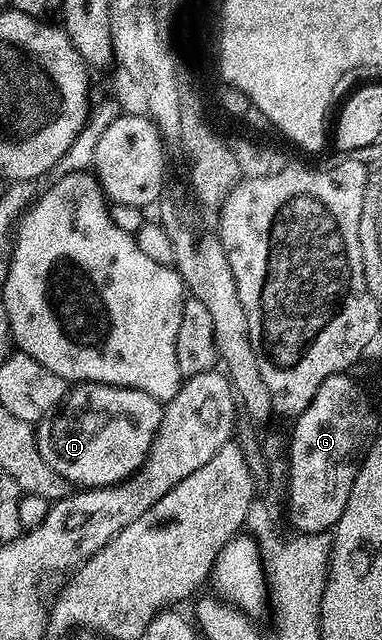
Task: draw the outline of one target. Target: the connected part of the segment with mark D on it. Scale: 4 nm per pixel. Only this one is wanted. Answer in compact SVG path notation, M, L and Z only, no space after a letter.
M79 382L68 391L56 420L38 425L35 441L41 458L72 486L83 490L106 488L122 484L147 461L163 410L160 401L141 390Z

